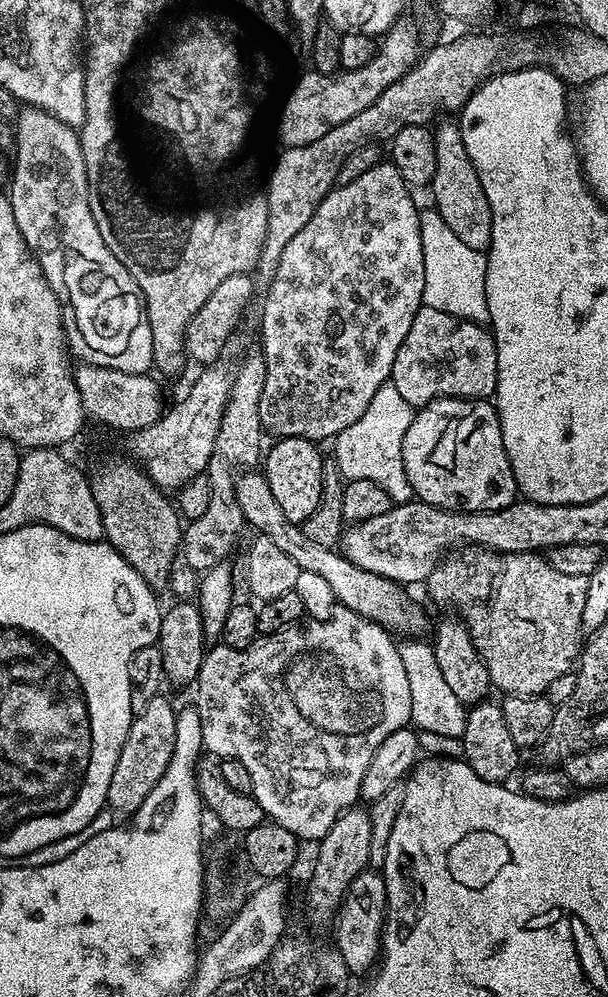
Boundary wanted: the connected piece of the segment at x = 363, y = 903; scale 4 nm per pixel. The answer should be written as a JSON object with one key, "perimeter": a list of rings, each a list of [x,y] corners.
{"perimeter":[[[376,870],[359,872],[350,882],[344,901],[340,903],[334,917],[334,925],[336,924],[334,947],[342,954],[349,973],[356,974],[364,971],[367,973],[377,963],[382,952],[384,917],[387,911],[388,895],[383,875]]]}

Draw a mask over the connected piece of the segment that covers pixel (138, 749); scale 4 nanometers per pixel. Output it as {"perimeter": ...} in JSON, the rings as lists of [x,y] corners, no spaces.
{"perimeter":[[[161,694],[150,698],[146,706],[133,715],[132,725],[126,734],[122,754],[118,754],[118,766],[114,766],[114,775],[110,778],[107,807],[113,813],[131,814],[146,802],[146,794],[158,786],[170,766],[170,754],[174,754],[174,722],[177,709]]]}

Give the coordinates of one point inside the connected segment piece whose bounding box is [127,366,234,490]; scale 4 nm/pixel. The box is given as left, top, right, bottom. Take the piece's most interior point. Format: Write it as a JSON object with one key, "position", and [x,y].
{"position":[172,451]}

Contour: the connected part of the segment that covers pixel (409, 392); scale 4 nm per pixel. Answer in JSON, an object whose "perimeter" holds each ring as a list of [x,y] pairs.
{"perimeter":[[[421,306],[414,314],[414,322],[410,322],[406,338],[402,338],[402,346],[398,346],[390,382],[413,410],[447,396],[456,400],[488,400],[495,397],[498,382],[496,339],[485,325]]]}

